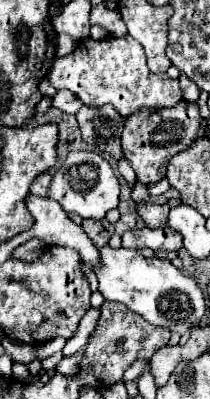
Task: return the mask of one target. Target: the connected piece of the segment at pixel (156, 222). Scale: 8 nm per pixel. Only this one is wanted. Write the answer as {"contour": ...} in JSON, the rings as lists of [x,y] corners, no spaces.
{"contour":[[[140,202],[140,204],[136,204],[136,210],[138,210],[140,218],[146,222],[148,228],[160,228],[168,220],[168,206]]]}

